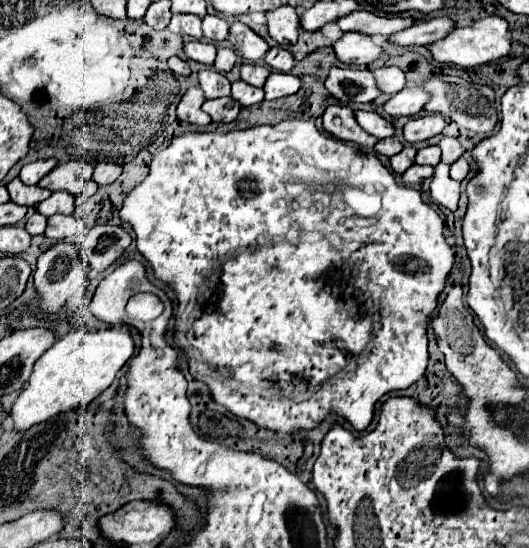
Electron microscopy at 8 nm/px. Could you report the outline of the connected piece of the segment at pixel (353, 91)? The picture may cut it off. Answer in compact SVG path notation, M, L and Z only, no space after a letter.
M331 66L325 78L325 88L331 96L339 98L343 104L347 102L373 102L381 92L375 84L373 72L357 70L357 68L341 68Z

